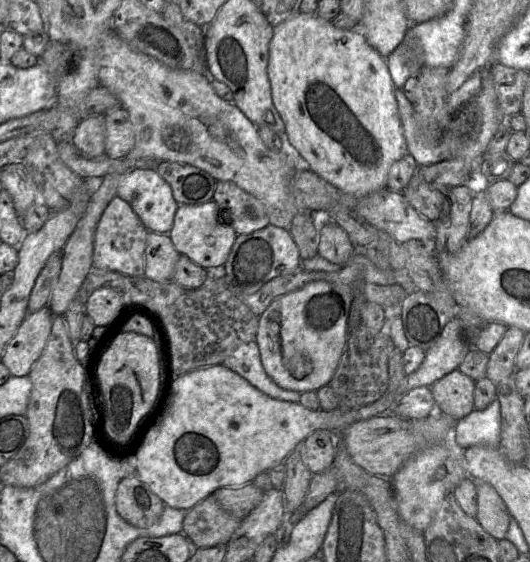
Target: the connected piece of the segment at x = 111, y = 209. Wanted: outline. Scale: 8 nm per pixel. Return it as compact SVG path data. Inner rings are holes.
M115 196L107 205L94 236L93 266L119 272L131 278L145 274L145 251L148 230L131 206Z

